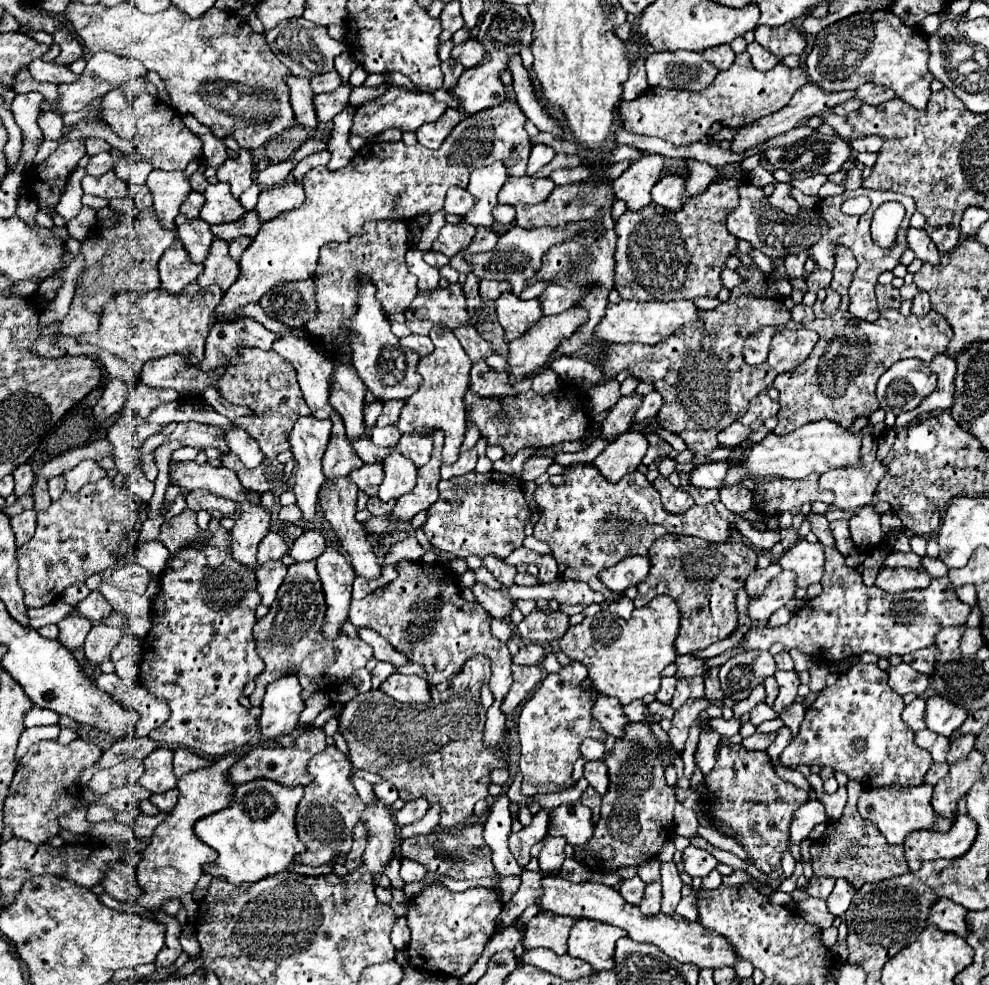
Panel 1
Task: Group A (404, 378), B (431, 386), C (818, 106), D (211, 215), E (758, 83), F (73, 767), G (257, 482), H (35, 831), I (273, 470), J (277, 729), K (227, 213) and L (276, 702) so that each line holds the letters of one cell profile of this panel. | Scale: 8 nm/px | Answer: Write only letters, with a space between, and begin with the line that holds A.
A
B
C
D K
E
F H
G I
J L

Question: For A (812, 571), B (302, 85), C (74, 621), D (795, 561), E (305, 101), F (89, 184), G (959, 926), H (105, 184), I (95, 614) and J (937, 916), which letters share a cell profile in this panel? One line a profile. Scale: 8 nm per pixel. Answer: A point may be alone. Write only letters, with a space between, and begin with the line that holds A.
A D
B E
C
F H
G J
I

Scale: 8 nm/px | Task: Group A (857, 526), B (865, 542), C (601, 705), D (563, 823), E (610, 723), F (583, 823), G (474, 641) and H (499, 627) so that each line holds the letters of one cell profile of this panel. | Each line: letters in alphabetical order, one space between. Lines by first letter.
A B
C E
D F
G
H

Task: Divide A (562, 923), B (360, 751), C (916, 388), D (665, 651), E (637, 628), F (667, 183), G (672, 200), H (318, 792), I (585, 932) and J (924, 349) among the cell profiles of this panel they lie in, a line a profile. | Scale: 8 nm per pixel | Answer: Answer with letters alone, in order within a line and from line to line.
A
B
C
D E
F G
H
I
J

